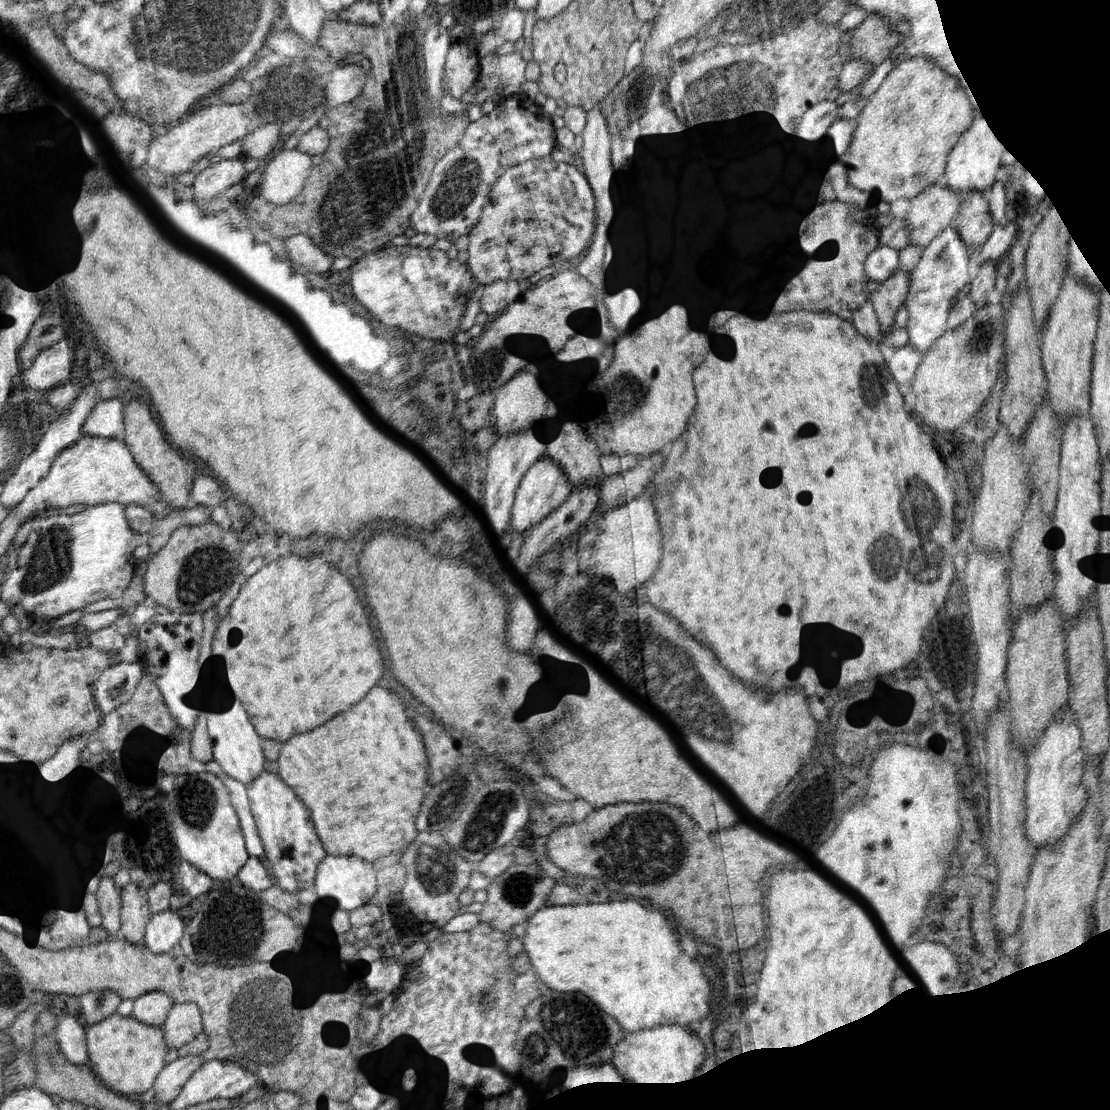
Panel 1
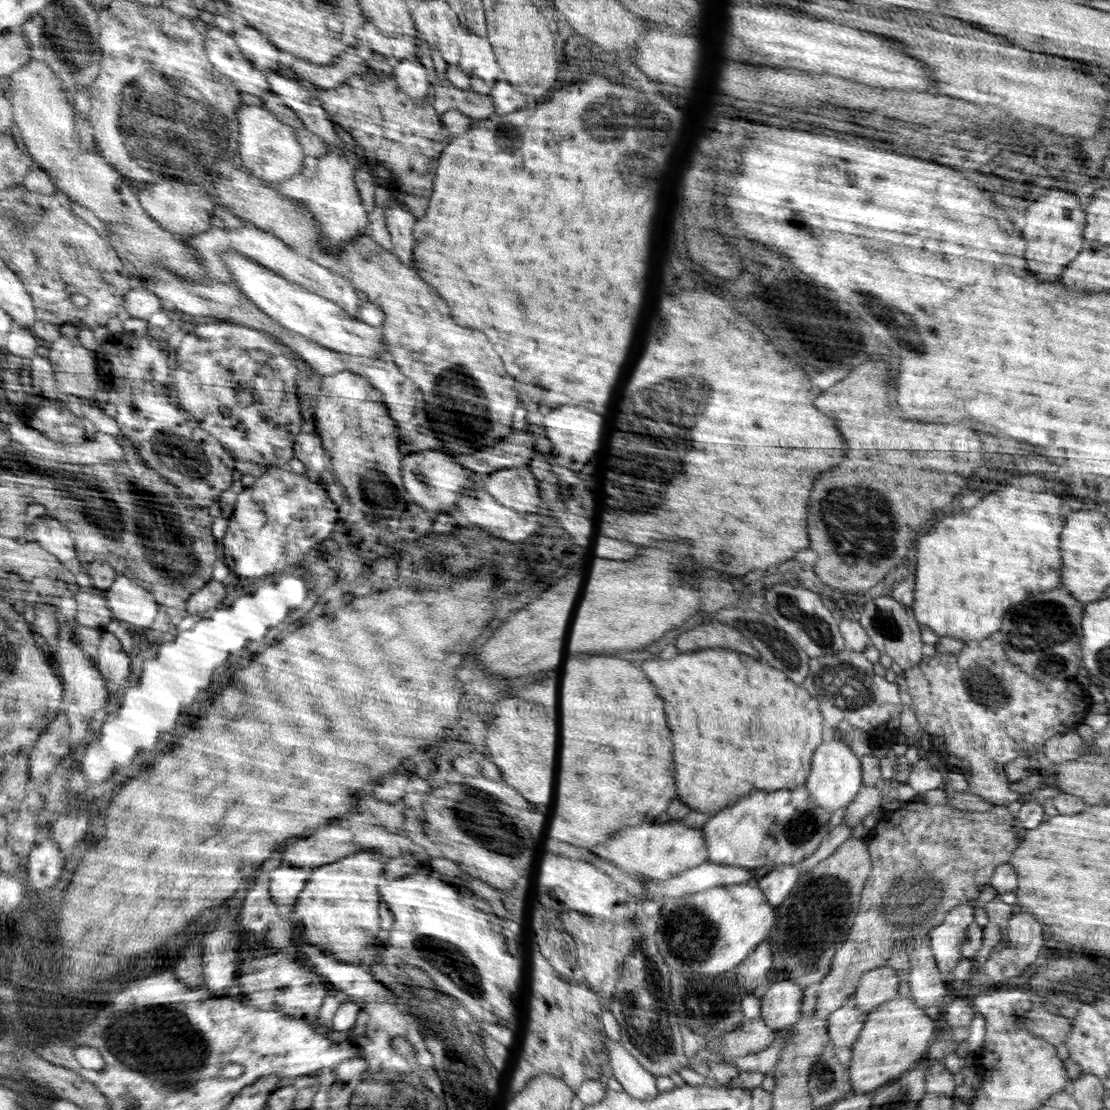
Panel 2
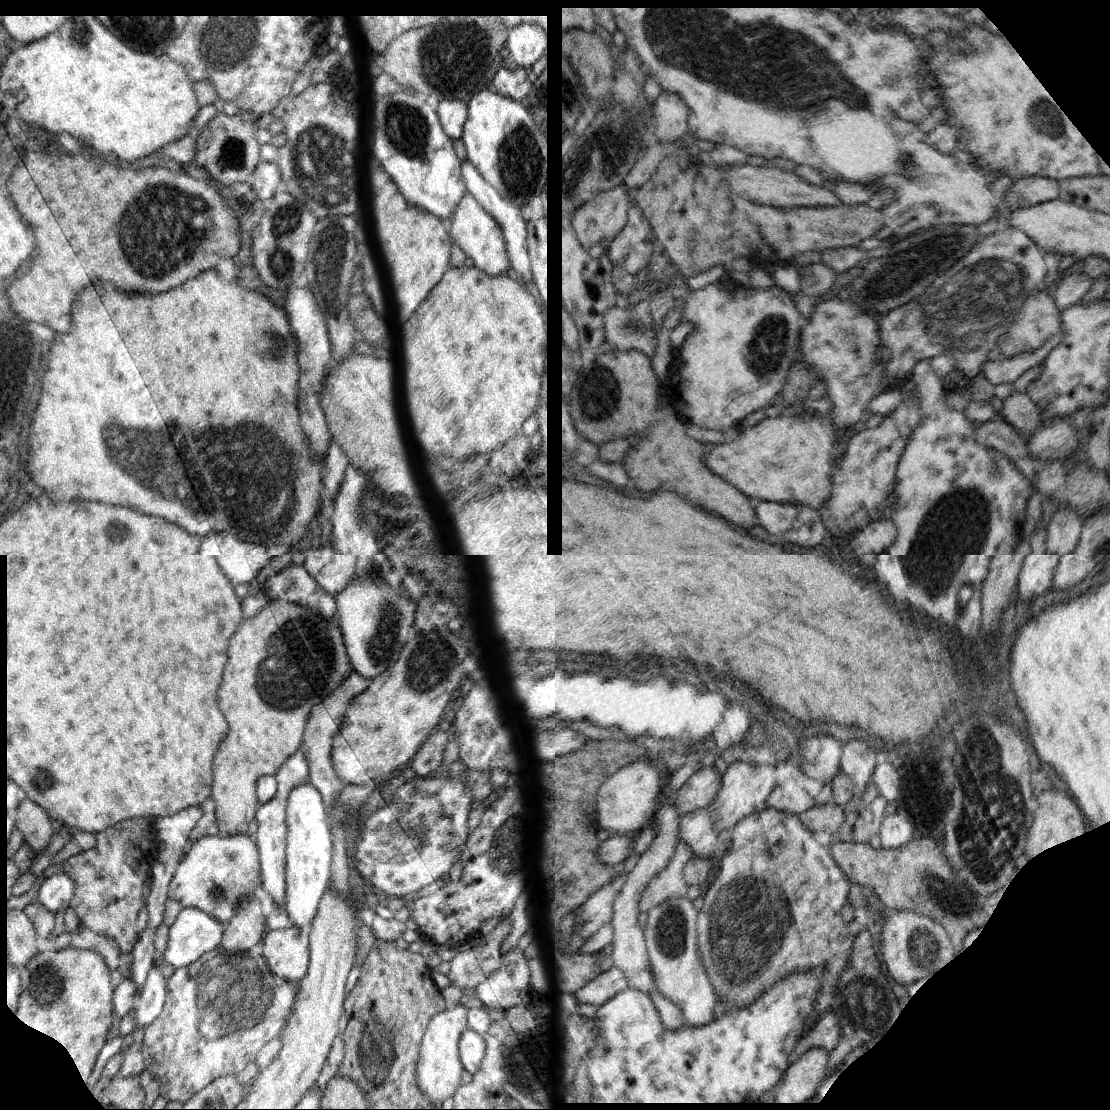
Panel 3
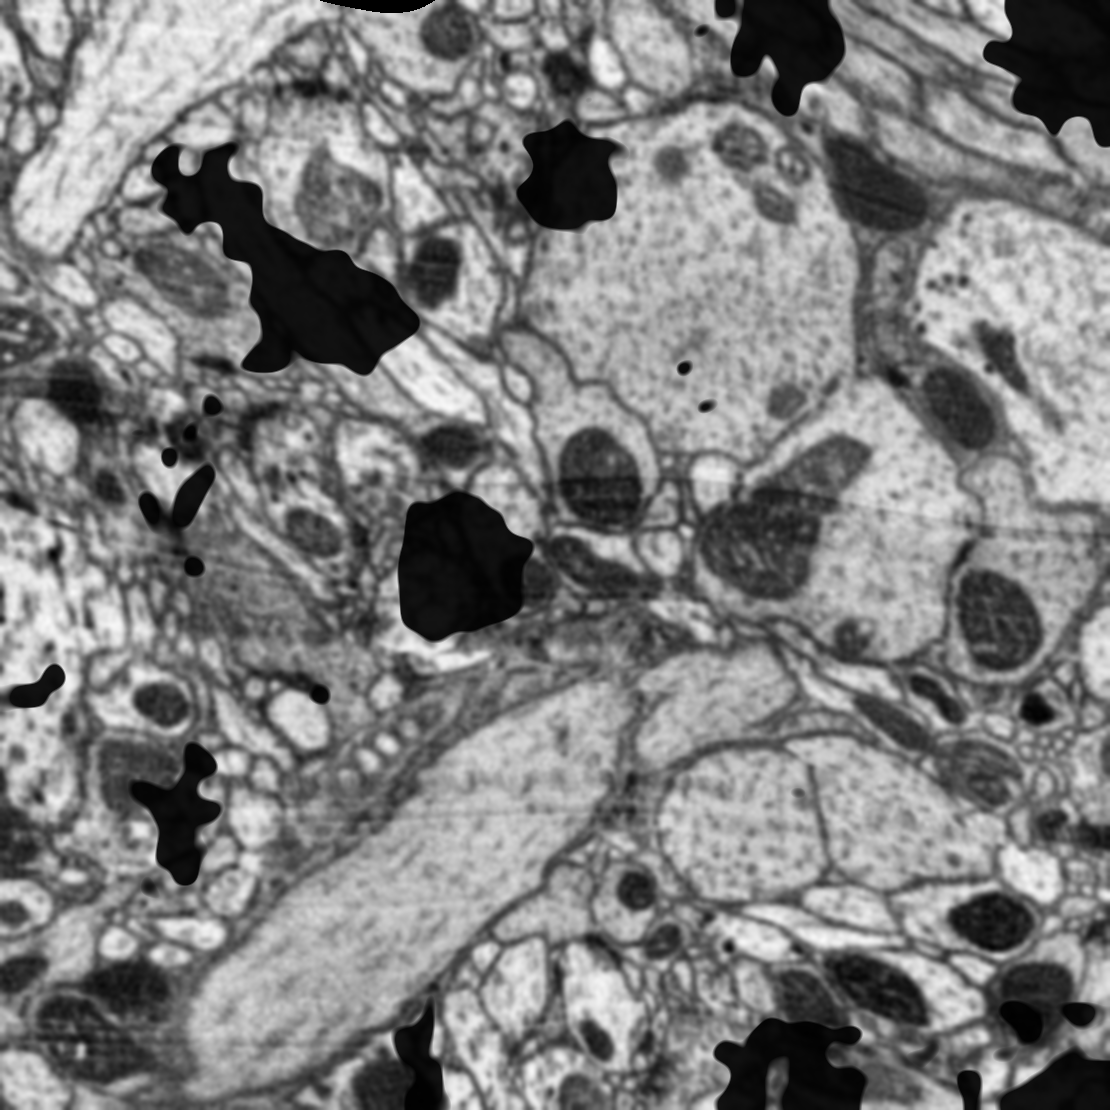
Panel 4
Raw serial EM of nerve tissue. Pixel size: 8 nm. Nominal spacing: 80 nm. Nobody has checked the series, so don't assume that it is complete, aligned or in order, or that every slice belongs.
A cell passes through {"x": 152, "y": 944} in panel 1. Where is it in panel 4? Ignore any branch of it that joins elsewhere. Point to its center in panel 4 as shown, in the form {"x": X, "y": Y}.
{"x": 988, "y": 1075}

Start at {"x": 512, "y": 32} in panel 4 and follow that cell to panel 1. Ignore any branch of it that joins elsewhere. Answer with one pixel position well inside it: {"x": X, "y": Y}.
{"x": 937, "y": 209}

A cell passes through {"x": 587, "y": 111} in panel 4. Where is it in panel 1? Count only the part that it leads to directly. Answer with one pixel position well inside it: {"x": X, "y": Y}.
{"x": 892, "y": 293}

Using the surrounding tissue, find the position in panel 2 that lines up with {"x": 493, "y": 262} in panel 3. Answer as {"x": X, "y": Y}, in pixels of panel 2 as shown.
{"x": 642, "y": 843}

